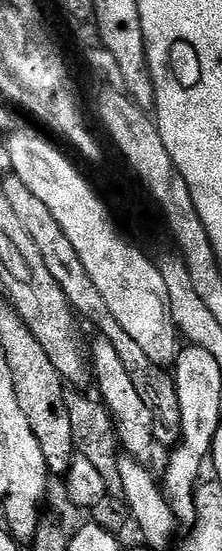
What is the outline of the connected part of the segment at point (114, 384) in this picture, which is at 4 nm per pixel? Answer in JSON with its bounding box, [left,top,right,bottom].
[88,337,156,461]

